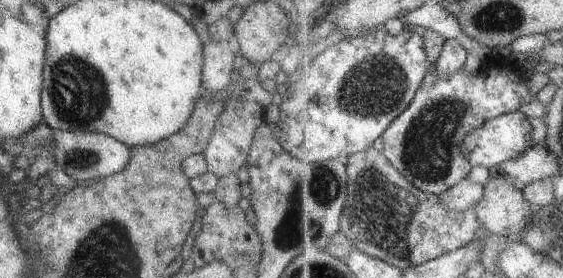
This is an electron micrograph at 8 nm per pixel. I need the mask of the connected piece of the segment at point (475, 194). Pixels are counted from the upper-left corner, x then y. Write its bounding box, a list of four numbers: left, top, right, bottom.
[440,178,486,212]

